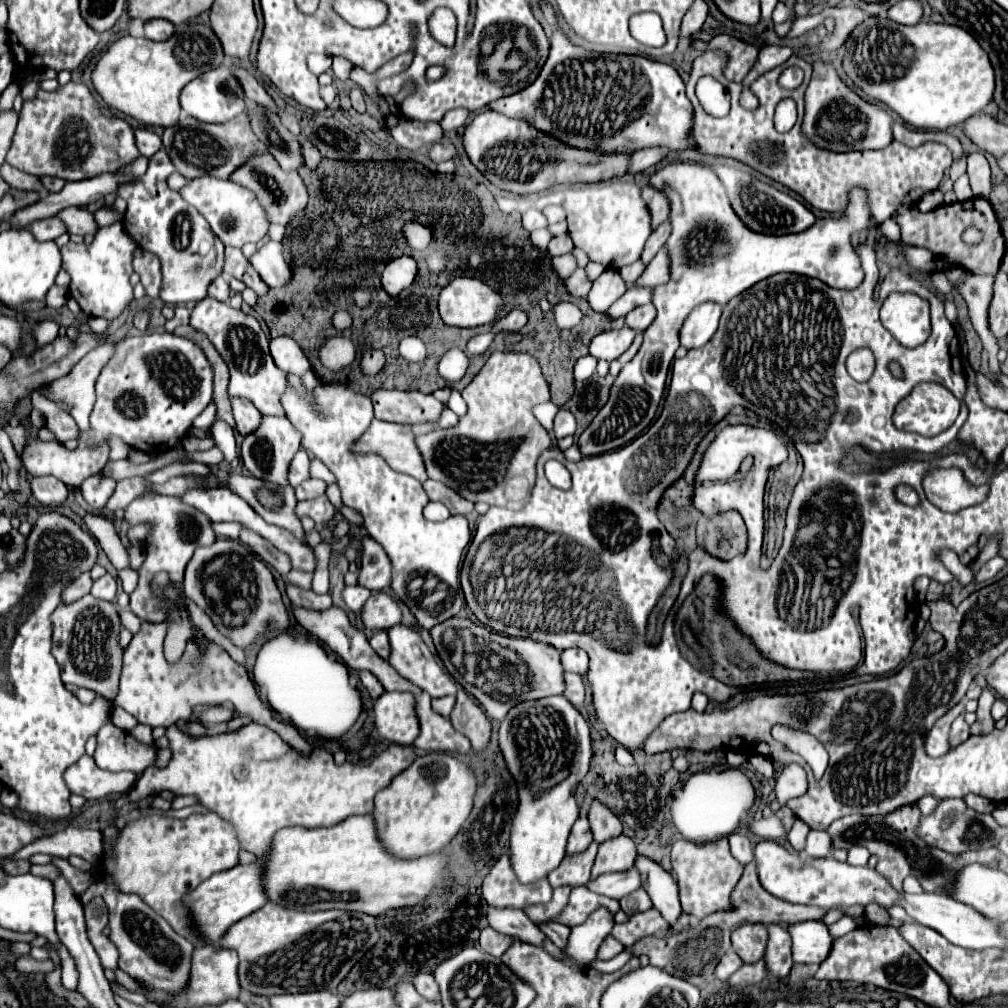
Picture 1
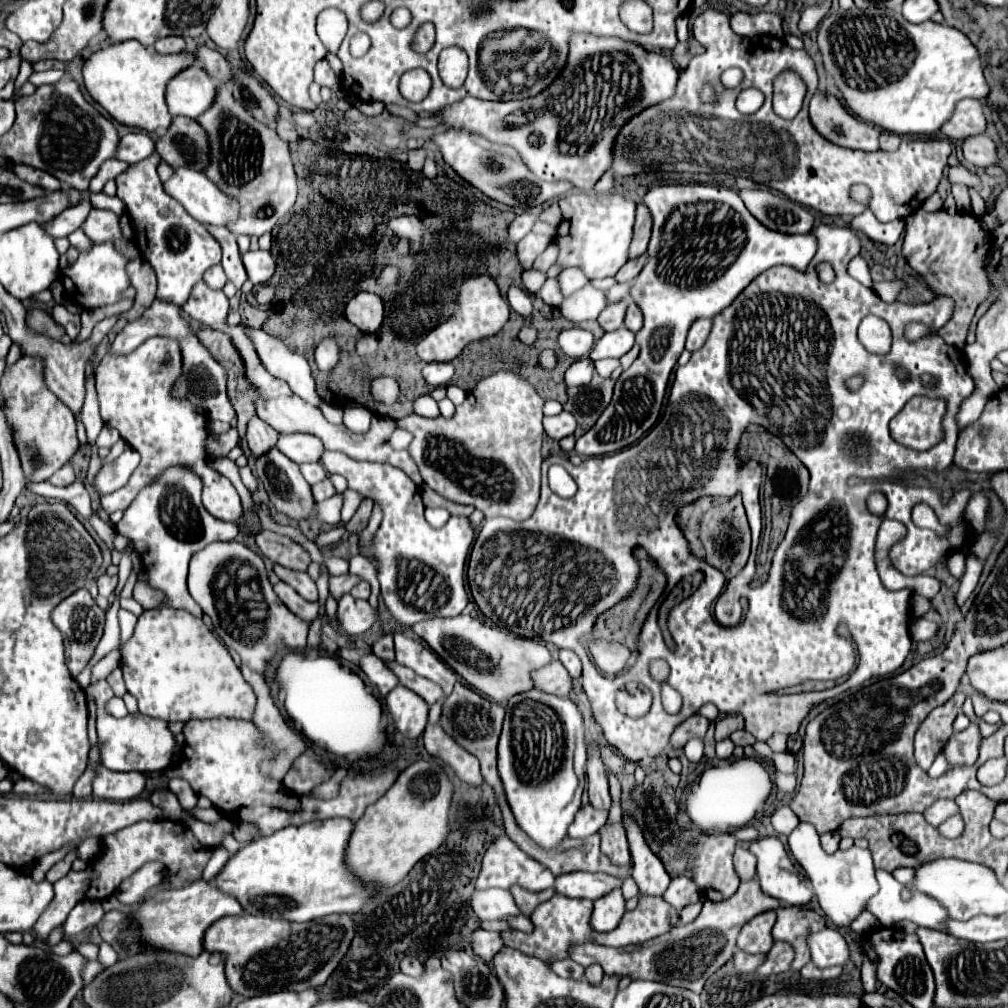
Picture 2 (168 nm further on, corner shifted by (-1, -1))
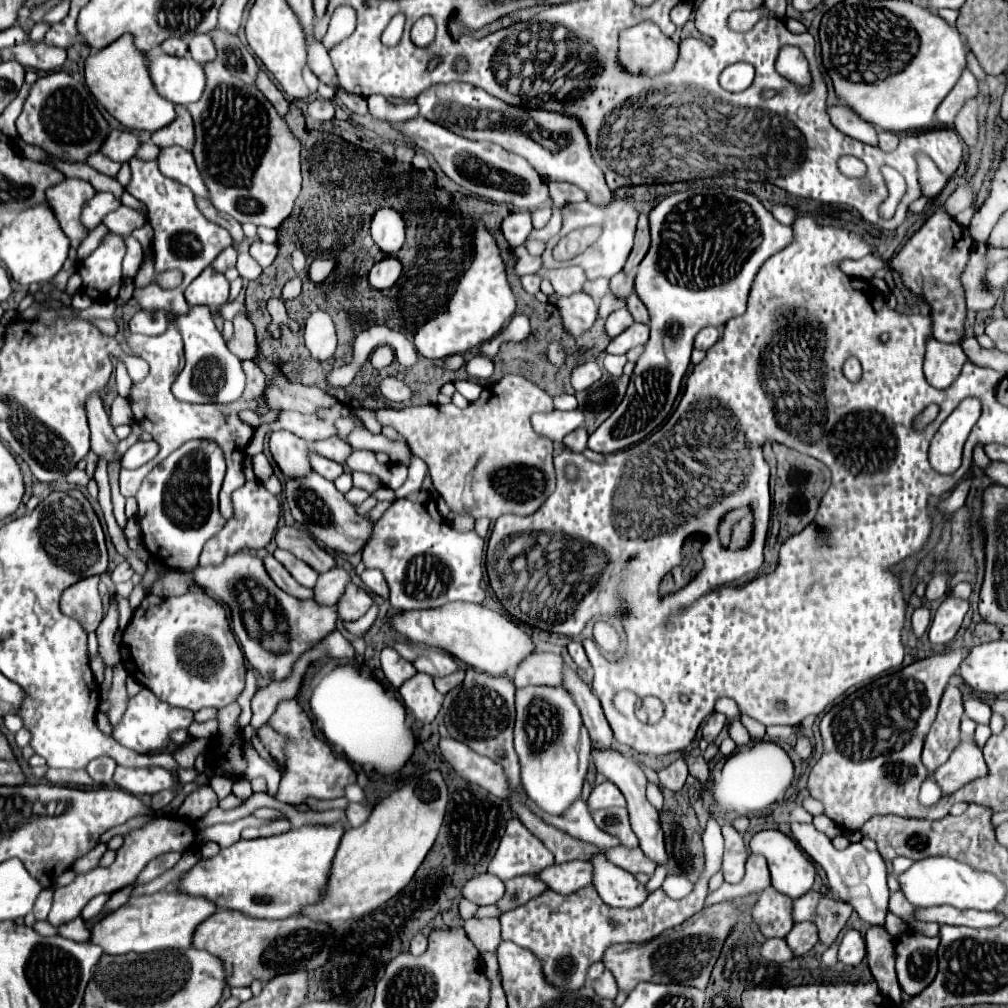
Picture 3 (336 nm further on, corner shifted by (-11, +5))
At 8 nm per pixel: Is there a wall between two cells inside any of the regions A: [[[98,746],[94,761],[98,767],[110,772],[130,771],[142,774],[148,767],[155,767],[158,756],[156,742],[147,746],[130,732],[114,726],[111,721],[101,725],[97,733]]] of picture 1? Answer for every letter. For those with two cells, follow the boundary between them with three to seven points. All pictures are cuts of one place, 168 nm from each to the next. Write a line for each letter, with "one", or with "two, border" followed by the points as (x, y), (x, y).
A: one

